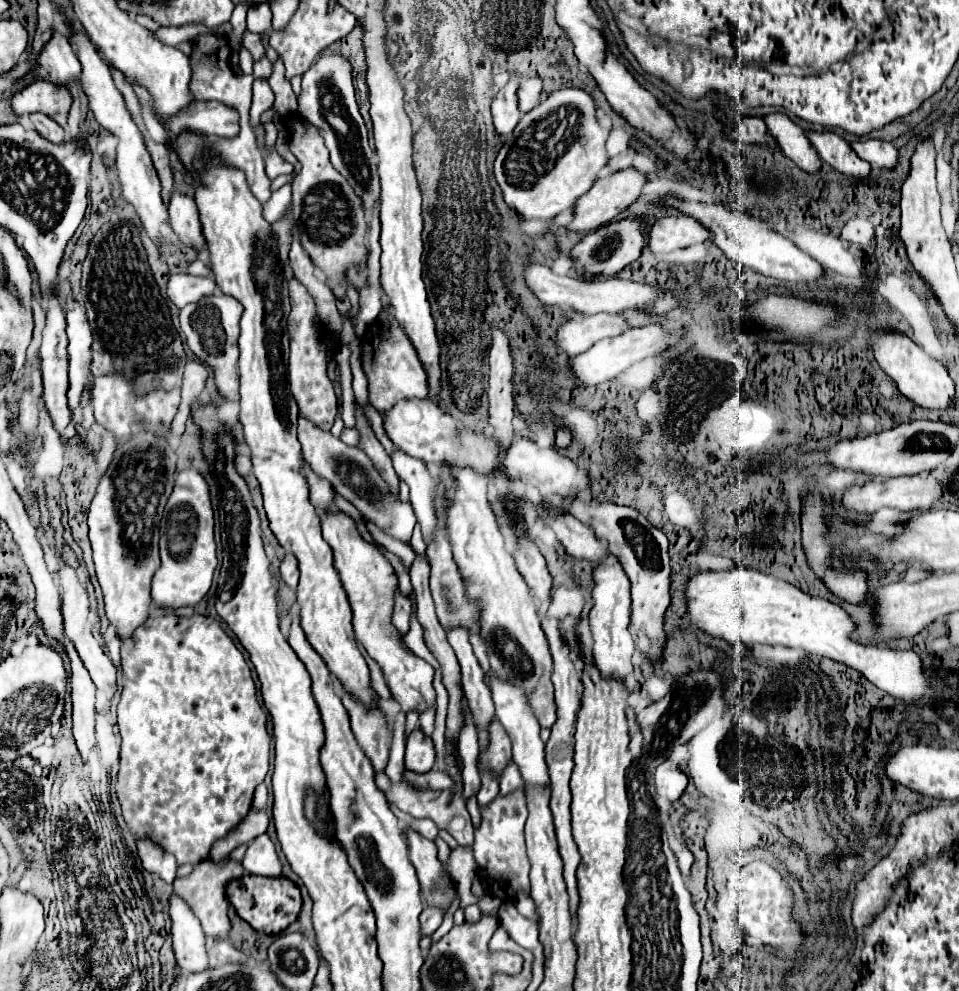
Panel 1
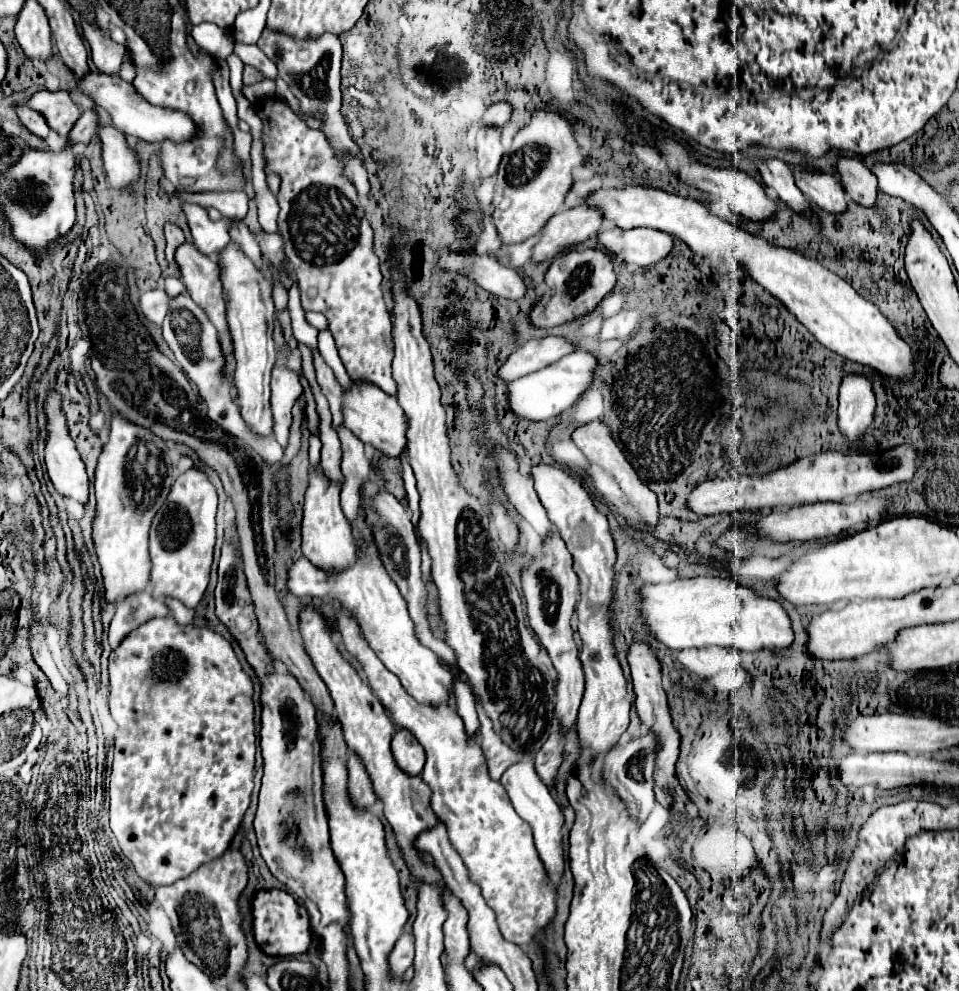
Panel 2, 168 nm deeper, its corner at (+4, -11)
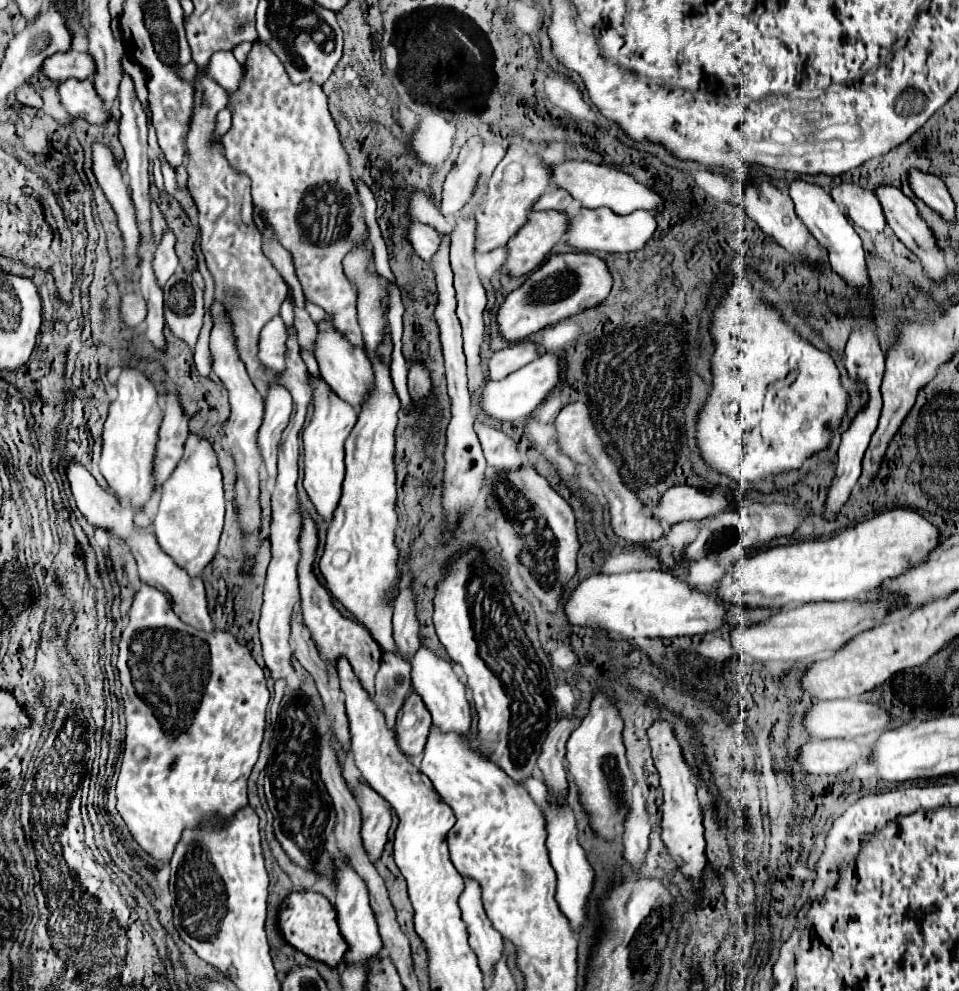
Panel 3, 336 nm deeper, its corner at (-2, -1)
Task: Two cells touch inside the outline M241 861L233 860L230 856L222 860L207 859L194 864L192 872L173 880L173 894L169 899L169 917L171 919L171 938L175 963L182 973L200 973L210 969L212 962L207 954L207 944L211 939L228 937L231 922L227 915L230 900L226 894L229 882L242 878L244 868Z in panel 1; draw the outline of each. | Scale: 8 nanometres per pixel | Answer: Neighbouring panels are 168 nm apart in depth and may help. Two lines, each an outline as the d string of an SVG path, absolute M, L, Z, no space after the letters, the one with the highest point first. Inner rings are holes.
M226 856L219 861L207 859L202 863L194 864L192 872L183 877L176 877L173 880L172 895L178 896L178 899L188 904L188 908L191 908L196 919L199 920L203 935L206 936L207 941L228 937L231 922L227 915L230 900L227 897L226 888L229 882L244 876L244 868L241 863L241 861L233 860L230 856Z
M171 895L169 899L169 917L171 919L171 938L175 963L182 973L200 973L210 969L212 962L207 954L208 941L203 929L188 904Z

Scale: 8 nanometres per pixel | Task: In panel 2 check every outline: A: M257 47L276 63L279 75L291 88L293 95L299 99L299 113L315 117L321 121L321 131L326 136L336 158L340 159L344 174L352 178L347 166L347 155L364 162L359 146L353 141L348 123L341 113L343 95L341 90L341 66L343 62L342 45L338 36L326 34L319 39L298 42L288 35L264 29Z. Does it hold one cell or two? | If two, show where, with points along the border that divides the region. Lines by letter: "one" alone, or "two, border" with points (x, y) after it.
A: one

